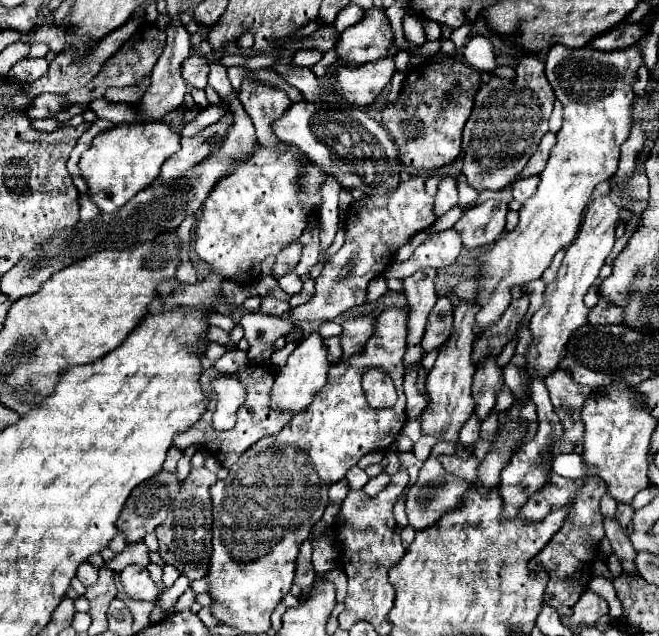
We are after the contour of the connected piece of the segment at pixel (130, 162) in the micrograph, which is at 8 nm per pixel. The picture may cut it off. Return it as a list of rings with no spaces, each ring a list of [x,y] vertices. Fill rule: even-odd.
[[[120,122],[104,132],[98,134],[98,138],[92,140],[90,150],[86,150],[80,158],[80,168],[82,176],[90,186],[92,202],[100,208],[100,212],[106,214],[116,214],[124,202],[128,202],[132,196],[136,196],[140,190],[148,188],[156,176],[160,174],[160,166],[180,150],[180,136],[172,132],[172,128],[164,122]]]

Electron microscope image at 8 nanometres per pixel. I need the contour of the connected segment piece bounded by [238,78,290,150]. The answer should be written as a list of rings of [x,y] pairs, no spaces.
[[[244,78],[238,98],[256,128],[258,142],[264,146],[276,146],[276,150],[284,150],[284,144],[272,138],[270,124],[272,118],[278,118],[290,106],[290,98],[286,96],[286,92],[270,88],[254,78]]]

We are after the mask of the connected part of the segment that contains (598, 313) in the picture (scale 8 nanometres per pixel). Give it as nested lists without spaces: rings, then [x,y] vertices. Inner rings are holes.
[[[598,292],[598,304],[594,308],[590,308],[588,322],[590,324],[622,324],[624,310],[622,310],[622,306],[614,306],[608,298],[604,298]]]

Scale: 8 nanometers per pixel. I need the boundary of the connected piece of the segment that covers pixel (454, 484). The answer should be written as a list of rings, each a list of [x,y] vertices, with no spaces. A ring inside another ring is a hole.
[[[430,456],[420,468],[418,482],[410,486],[406,498],[406,516],[414,530],[424,526],[432,526],[440,514],[448,512],[456,502],[460,502],[460,494],[468,490],[468,482],[460,482],[452,478],[438,458]]]

